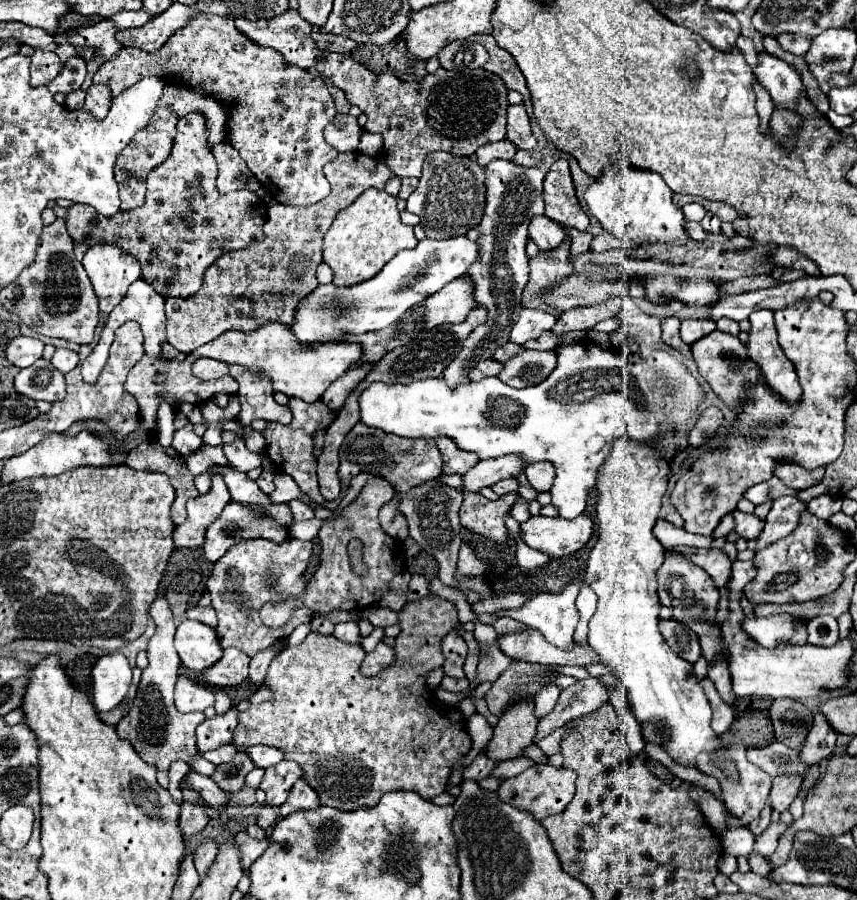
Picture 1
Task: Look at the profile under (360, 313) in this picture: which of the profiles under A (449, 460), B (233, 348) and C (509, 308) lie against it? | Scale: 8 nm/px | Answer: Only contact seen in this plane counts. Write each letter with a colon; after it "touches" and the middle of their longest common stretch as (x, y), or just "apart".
A: apart
B: touches (298, 339)
C: touches (475, 257)

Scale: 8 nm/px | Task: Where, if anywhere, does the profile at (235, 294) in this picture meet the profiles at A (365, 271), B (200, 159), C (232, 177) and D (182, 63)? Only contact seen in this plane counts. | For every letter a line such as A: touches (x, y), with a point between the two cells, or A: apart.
A: touches (339, 212)
B: touches (225, 252)
C: apart
D: touches (315, 202)

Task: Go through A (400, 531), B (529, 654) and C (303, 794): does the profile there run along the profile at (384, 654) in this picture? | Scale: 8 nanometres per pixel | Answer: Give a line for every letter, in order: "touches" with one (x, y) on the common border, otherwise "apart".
A: apart
B: apart
C: touches (381, 670)

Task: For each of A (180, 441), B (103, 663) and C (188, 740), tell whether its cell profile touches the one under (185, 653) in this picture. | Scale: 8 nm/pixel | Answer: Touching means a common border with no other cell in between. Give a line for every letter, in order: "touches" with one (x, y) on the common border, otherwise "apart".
A: apart
B: apart
C: touches (174, 644)

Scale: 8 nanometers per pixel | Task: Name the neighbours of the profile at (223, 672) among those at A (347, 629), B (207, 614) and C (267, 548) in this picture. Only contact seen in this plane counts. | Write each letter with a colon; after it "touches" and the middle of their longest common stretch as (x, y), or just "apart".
A: apart
B: apart
C: touches (239, 649)

